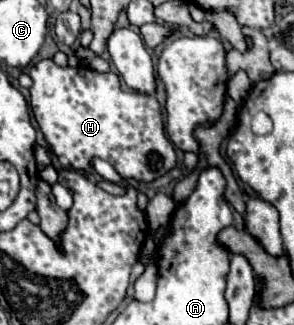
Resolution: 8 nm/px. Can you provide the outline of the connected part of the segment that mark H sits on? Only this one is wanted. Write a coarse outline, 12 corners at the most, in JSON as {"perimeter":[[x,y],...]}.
{"perimeter":[[37,62],[31,110],[63,168],[175,166],[153,96],[113,72]]}

